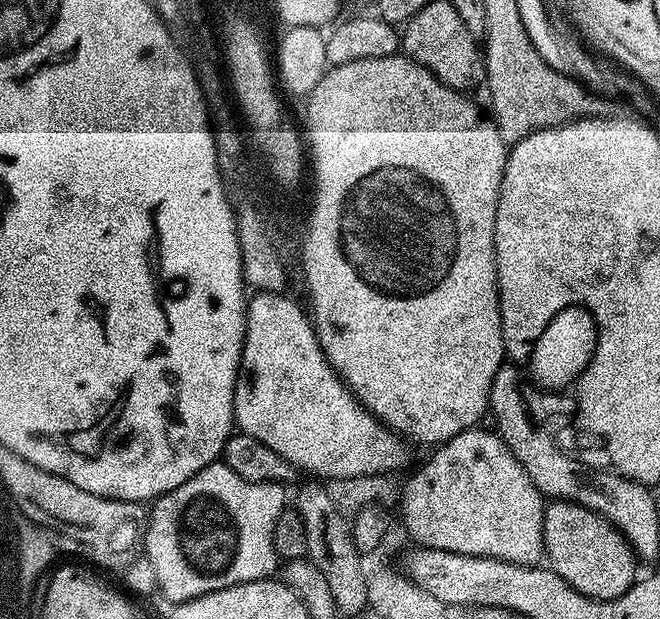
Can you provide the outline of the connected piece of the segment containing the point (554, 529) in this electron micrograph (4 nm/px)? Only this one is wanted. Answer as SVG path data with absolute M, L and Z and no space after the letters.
M553 499L551 503L544 509L544 556L546 557L547 567L552 571L558 573L563 580L570 585L574 590L578 590L583 596L590 597L591 600L613 600L618 598L622 594L626 594L631 590L632 585L636 583L638 579L638 573L636 573L636 564L638 565L638 557L635 552L632 551L632 547L628 545L628 540L622 535L622 533L616 529L616 527L610 523L606 518L602 518L598 513L590 511L586 506L576 504L573 500L558 500Z

